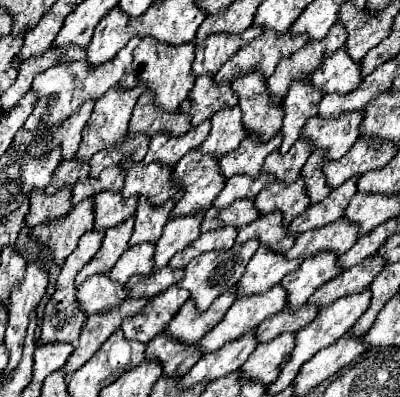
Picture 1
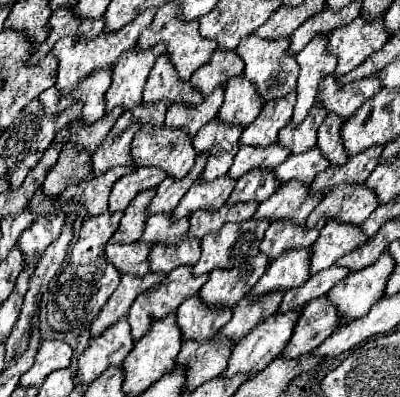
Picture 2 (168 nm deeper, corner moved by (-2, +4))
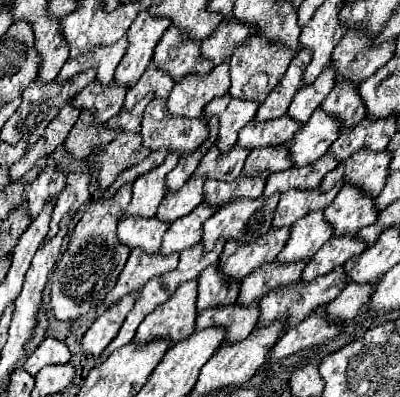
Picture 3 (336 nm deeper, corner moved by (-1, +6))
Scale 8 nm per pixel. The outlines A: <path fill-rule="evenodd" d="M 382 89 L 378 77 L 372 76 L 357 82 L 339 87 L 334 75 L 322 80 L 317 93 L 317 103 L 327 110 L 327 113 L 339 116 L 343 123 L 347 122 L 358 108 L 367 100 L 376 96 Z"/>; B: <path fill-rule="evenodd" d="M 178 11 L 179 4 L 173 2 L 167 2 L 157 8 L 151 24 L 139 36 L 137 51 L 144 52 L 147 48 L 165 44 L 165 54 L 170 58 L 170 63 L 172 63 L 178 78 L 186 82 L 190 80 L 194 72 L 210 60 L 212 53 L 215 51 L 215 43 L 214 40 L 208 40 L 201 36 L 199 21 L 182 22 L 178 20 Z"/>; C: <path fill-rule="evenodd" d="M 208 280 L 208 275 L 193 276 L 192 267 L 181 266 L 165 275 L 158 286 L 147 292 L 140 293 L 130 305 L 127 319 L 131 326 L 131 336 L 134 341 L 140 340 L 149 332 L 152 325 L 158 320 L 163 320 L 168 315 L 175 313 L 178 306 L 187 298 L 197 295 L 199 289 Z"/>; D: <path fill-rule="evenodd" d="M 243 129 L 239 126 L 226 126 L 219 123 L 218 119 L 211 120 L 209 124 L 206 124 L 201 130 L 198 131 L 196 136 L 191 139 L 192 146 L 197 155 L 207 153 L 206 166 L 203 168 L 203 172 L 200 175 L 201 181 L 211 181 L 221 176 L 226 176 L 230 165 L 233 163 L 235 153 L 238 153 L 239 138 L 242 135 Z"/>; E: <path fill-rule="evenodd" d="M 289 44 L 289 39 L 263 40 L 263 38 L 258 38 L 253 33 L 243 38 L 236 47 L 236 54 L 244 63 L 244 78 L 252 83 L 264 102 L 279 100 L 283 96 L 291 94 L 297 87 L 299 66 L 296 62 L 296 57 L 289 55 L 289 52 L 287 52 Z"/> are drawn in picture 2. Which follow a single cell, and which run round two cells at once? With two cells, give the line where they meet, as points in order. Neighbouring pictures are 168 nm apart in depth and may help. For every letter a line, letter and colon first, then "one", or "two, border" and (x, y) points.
A: one
B: one
C: one
D: one
E: one

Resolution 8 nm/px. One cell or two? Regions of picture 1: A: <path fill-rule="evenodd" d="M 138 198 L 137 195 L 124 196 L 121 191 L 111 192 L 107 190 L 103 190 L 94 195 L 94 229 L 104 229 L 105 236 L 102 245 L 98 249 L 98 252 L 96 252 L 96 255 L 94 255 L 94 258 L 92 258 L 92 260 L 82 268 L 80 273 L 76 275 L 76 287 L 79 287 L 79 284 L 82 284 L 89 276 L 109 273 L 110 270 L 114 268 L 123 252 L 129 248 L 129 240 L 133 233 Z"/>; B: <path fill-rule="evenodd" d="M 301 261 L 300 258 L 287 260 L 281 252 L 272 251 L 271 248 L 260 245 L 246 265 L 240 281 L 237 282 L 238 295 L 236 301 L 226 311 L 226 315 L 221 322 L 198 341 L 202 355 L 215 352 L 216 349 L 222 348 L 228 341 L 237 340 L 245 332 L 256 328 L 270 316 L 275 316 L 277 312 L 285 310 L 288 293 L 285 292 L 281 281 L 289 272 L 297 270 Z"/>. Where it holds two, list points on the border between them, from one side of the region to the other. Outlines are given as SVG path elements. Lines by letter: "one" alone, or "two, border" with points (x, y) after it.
A: two, border (134, 215), (132, 214), (119, 223), (108, 227), (105, 231)
B: two, border (280, 283), (276, 283), (260, 293), (250, 293), (237, 297)

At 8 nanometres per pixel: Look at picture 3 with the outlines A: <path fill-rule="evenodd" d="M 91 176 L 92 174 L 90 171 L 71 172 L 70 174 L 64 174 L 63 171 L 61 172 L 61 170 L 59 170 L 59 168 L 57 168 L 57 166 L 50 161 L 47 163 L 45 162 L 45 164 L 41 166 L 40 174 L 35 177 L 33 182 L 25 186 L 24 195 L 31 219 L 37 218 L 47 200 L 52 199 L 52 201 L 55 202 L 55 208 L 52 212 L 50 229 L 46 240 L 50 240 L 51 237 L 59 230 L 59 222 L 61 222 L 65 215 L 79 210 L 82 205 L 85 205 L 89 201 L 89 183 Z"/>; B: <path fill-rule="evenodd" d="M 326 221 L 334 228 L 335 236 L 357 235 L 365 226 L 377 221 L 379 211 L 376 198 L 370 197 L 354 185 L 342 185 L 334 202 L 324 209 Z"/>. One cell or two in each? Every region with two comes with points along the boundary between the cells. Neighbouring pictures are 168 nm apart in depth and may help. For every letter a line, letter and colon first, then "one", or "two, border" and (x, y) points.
A: two, border (66, 174), (64, 185), (58, 193), (56, 201)
B: one

